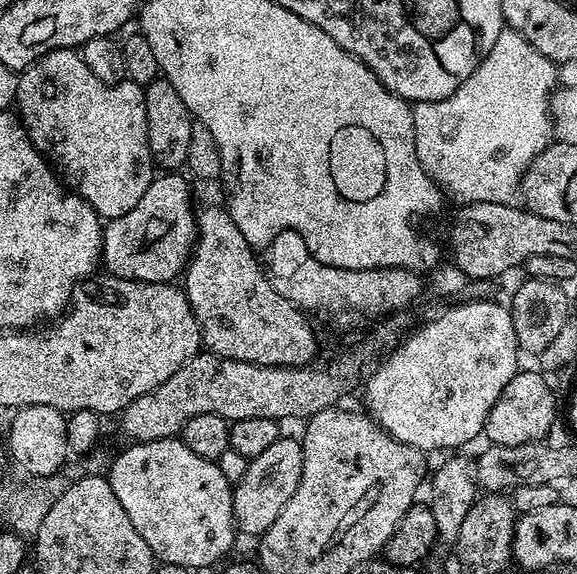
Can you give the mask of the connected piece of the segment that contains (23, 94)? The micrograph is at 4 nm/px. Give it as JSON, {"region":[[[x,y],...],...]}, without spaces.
{"region":[[[75,49],[52,50],[22,69],[18,76],[16,112],[36,150],[57,169],[61,179],[107,221],[132,210],[156,177],[156,165],[148,144],[143,85],[134,84],[129,78],[118,84],[105,84],[92,74]]]}

